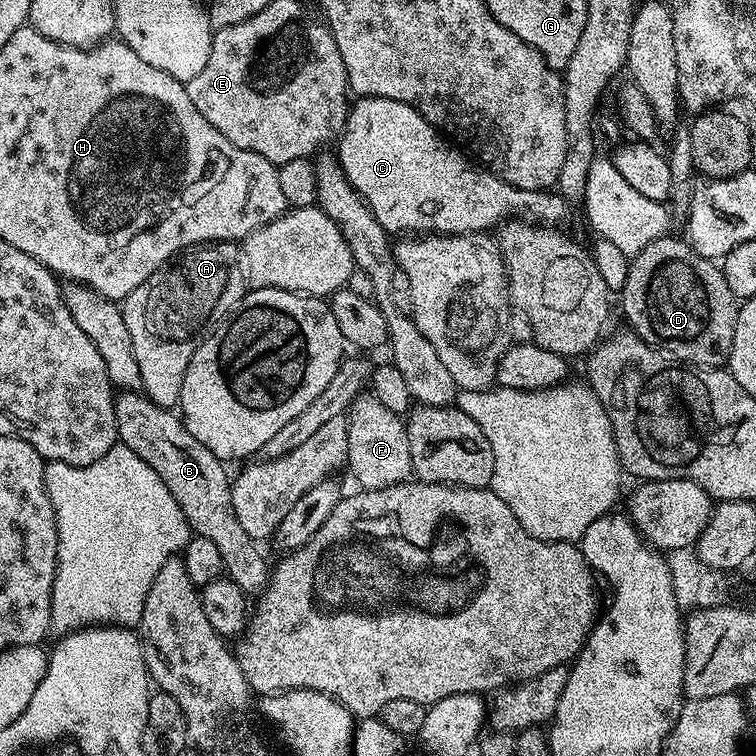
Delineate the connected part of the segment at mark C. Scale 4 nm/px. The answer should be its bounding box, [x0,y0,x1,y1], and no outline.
[336,97,566,236]

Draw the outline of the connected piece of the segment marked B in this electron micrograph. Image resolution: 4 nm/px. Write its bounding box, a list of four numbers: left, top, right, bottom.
[114,391,270,594]

